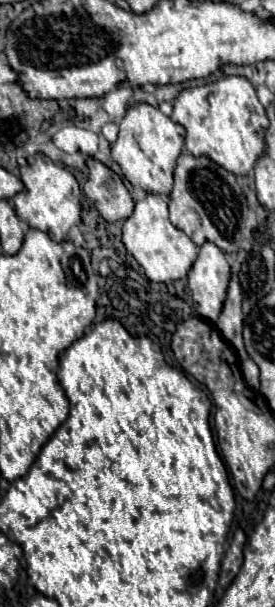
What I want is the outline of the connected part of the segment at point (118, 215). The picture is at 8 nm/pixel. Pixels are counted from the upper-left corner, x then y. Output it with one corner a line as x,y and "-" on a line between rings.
93,157
87,159
87,169
89,179
83,187
85,197
89,197
95,203
97,211
105,221
115,223
127,219
127,215
131,215
133,199
127,187
123,185
121,177

